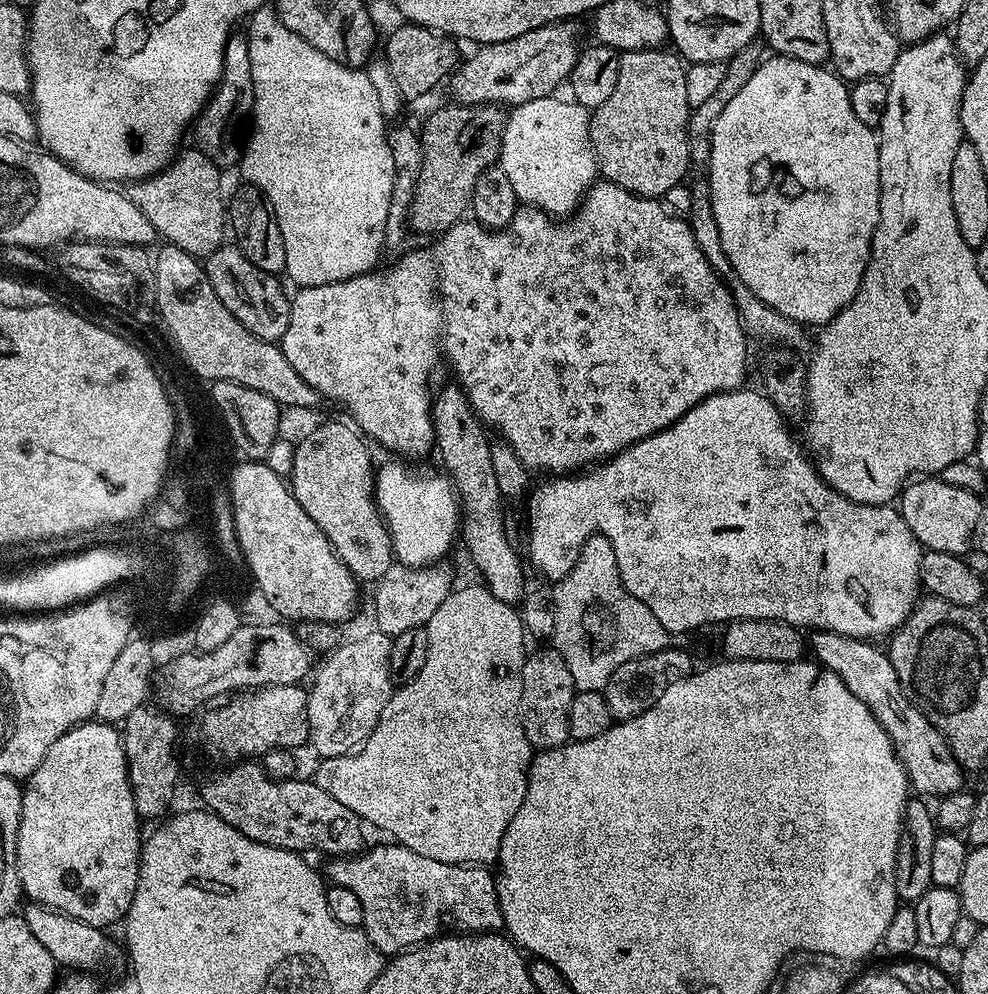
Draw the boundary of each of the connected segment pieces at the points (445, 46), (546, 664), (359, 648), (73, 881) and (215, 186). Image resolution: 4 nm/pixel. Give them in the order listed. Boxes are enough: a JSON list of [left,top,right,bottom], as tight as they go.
[[382,22,458,101],[520,647,577,750],[308,630,394,757],[16,722,142,928],[126,150,226,258]]

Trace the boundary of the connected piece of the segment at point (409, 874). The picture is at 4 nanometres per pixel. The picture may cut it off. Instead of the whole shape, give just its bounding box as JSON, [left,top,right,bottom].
[326,843,503,958]

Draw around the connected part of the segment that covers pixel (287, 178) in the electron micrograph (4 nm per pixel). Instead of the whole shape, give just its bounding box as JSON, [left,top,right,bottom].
[238,7,396,288]

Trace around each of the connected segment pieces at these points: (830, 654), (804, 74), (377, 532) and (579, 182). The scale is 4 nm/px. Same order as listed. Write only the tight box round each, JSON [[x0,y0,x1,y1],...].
[[810,631,965,798],[706,55,880,326],[290,420,394,582],[499,95,598,218]]

